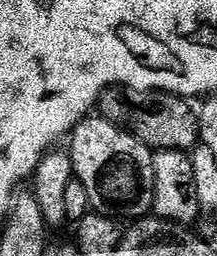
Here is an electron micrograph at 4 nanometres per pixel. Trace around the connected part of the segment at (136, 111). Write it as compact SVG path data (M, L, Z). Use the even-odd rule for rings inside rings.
M109 87L101 94L100 118L111 121L116 127L129 131L154 152L192 152L201 143L201 121L188 98L169 91L146 91L135 87Z

